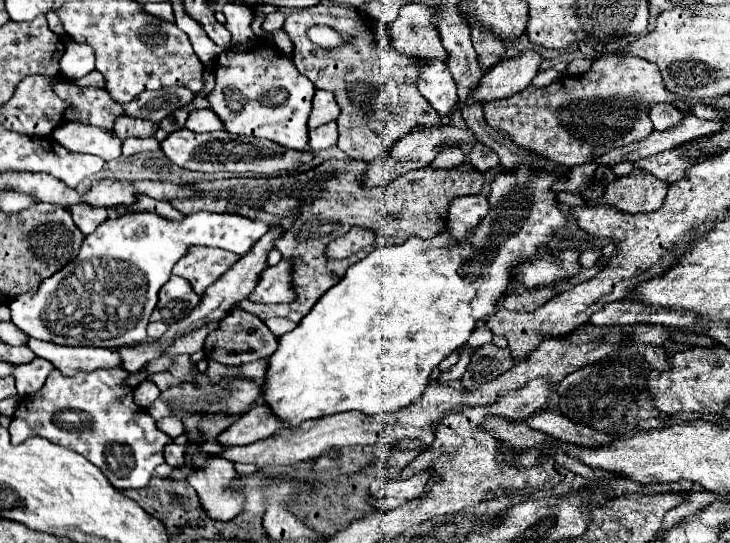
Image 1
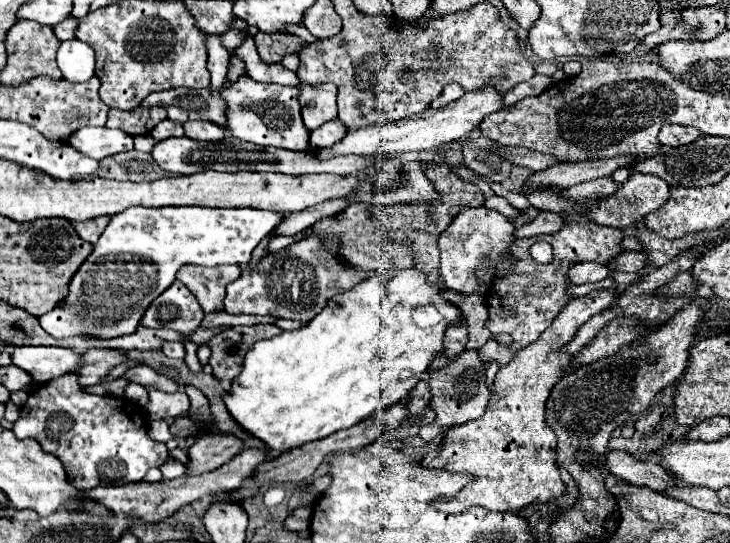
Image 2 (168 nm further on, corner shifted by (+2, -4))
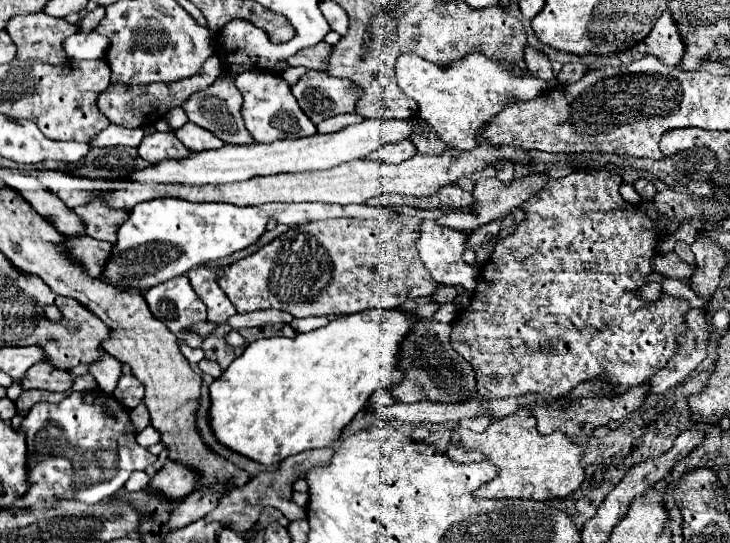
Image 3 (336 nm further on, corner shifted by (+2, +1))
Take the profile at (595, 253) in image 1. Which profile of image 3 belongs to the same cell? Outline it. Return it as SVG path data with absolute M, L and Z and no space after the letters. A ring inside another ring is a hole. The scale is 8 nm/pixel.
M675 252L657 256L657 262L653 262L653 266L659 274L669 276L669 278L677 278L677 280L689 280L697 272L695 264L683 262Z

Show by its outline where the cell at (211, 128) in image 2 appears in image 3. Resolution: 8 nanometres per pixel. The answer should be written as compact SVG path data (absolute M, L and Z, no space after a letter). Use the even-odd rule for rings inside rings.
M187 122L185 126L177 128L177 130L175 130L175 136L177 136L179 142L181 142L185 148L189 148L191 152L215 150L215 148L221 148L221 146L223 146L223 142L221 142L217 136L209 134L209 130L203 130L203 128L199 128L197 124L193 124L193 122Z

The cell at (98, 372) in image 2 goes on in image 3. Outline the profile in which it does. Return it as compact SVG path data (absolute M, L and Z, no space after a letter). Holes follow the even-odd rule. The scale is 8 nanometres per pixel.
M39 362L39 364L33 364L27 374L23 376L21 380L21 388L23 390L31 390L31 388L37 388L37 390L51 390L51 392L63 392L67 388L71 388L73 384L73 378L63 372L63 370L57 370L53 366L49 366L47 362Z

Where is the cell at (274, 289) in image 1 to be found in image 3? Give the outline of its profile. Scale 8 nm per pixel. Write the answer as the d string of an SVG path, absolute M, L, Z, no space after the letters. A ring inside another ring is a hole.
M403 216L397 224L351 218L303 222L255 254L225 266L217 284L239 314L277 308L295 318L305 318L397 308L429 296L437 288L417 258L415 242L419 222L419 218L411 216Z

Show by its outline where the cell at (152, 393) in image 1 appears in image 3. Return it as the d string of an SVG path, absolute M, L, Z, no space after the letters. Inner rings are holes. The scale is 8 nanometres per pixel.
M121 374L119 382L113 390L113 398L117 398L117 402L123 404L125 408L133 410L141 404L143 386L141 386L141 382L137 382L137 378L133 378L133 374Z

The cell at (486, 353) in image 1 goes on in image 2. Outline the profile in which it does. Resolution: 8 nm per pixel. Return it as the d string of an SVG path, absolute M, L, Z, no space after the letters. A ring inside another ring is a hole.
M463 351L445 369L429 373L427 383L431 389L431 407L437 413L437 421L445 427L479 419L489 403L489 395L485 395L485 363L479 359L479 351Z

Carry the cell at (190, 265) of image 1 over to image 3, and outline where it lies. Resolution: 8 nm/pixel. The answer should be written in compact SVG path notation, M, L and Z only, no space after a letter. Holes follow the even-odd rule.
M193 268L187 272L193 290L197 290L199 298L205 302L209 312L209 322L223 324L235 314L235 306L225 298L223 290L217 286L217 272L213 268Z

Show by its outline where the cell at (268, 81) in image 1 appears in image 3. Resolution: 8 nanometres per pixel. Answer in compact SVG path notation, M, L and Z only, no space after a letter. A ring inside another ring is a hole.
M249 70L237 76L235 86L243 94L243 120L255 142L275 142L285 138L313 136L317 132L315 124L303 114L297 100L291 94L289 84L275 74L265 74L265 70Z

